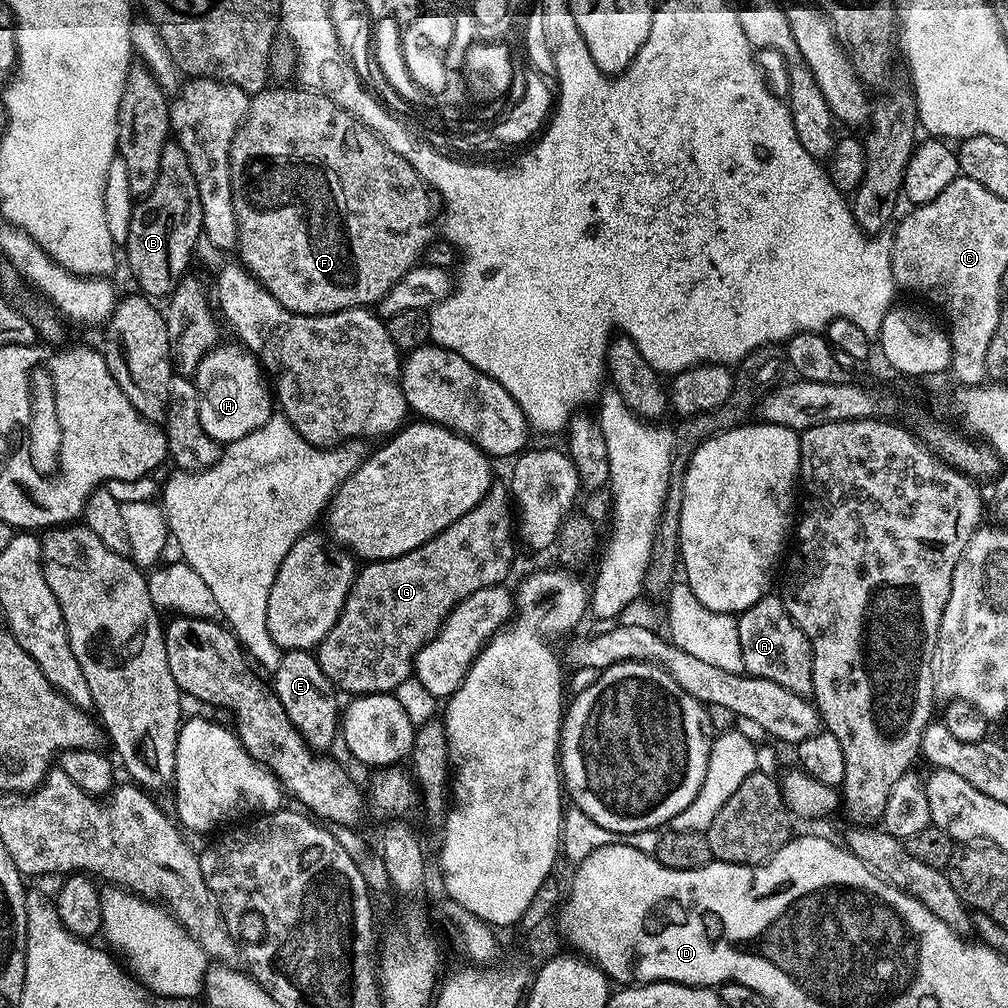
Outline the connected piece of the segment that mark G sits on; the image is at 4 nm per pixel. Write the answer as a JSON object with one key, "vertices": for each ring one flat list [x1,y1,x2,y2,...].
{"vertices":[[493,483,488,493,458,522,446,526,422,546,389,560,365,563,356,573,350,594,338,614,338,622,315,649,314,655,322,666,322,674,330,678,341,693,352,692,353,697,392,694,400,683,414,672,416,656,444,626,448,615,466,598,483,588,495,588,505,583,512,568,514,540,514,501,507,483]]}

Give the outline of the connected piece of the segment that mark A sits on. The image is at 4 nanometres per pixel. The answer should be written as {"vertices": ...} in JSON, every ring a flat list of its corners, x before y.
{"vertices":[[769,594,754,606,739,613,738,642,742,642,744,672,750,676,778,682,786,690,799,696,812,695,812,647,806,634,790,618,779,595]]}

